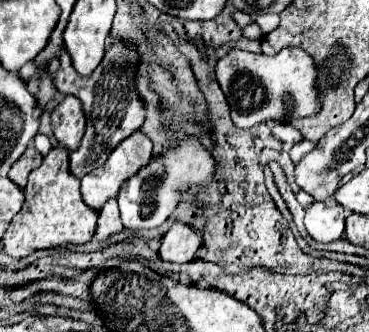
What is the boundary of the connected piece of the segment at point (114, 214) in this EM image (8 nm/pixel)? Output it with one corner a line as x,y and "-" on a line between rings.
109,198
103,206
103,210
99,212
99,220
97,220
97,238
99,240
107,240
111,234
121,232
123,224
121,224
121,216
119,216
119,208
117,208
117,200

